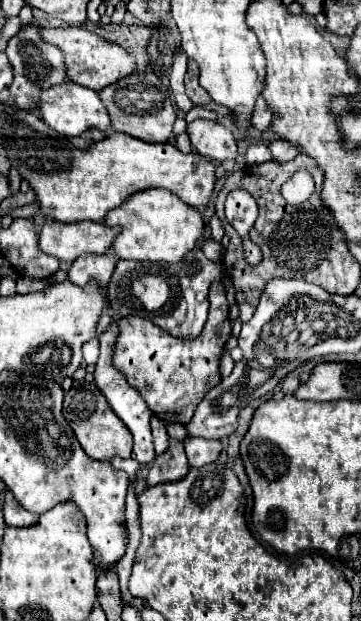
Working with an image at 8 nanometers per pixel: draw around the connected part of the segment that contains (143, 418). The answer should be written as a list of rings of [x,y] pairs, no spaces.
[[[115,315],[115,323],[111,325],[111,329],[107,329],[101,337],[99,337],[99,343],[101,343],[101,355],[99,355],[99,361],[97,361],[97,367],[95,367],[95,383],[97,387],[103,391],[105,399],[109,401],[109,405],[115,409],[117,417],[129,427],[131,435],[133,435],[133,459],[143,463],[143,465],[149,465],[153,459],[155,459],[155,451],[153,451],[153,437],[151,437],[151,427],[149,427],[149,417],[151,417],[151,409],[145,405],[145,401],[141,399],[139,393],[135,393],[133,387],[129,387],[129,383],[125,381],[123,375],[119,375],[119,371],[113,367],[111,363],[111,355],[113,355],[113,345],[115,345],[115,339],[117,339],[117,319],[119,315]]]

